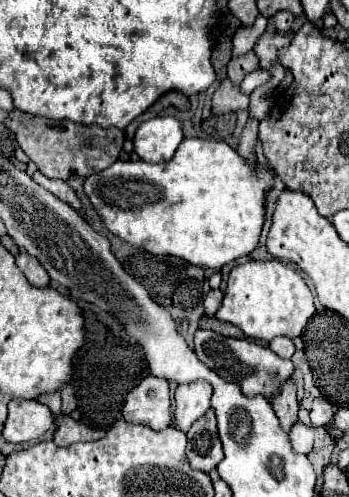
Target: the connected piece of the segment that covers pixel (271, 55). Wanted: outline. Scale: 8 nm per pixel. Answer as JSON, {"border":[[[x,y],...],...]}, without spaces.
{"border":[[[266,31],[254,45],[254,51],[260,59],[260,69],[266,69],[272,73],[272,77],[286,77],[286,69],[280,65],[278,49],[290,43],[288,33],[270,33]]]}

